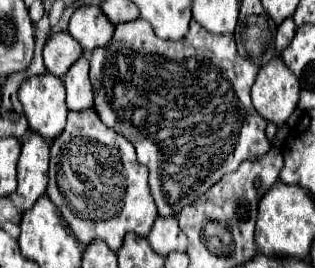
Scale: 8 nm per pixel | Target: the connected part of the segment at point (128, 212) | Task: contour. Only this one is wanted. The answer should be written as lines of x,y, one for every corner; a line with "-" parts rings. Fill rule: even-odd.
95,109
71,111
63,135
51,143
47,195
81,245
101,239
113,251
119,251
129,231
147,237
157,217
157,207
153,207
153,197
149,195
145,165
137,163
133,145
109,129

